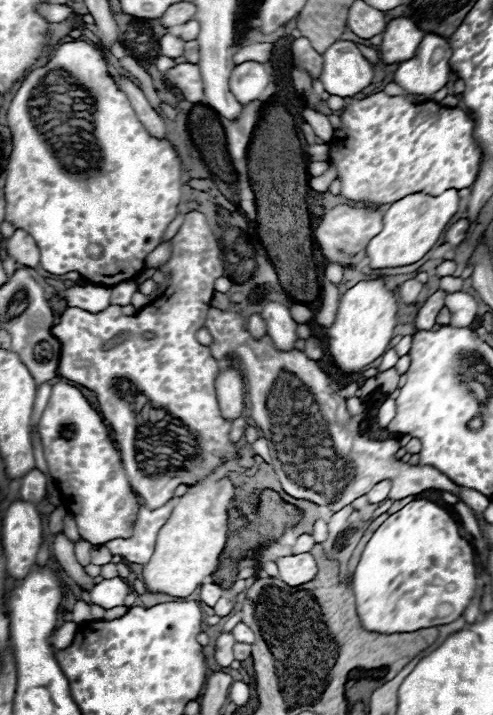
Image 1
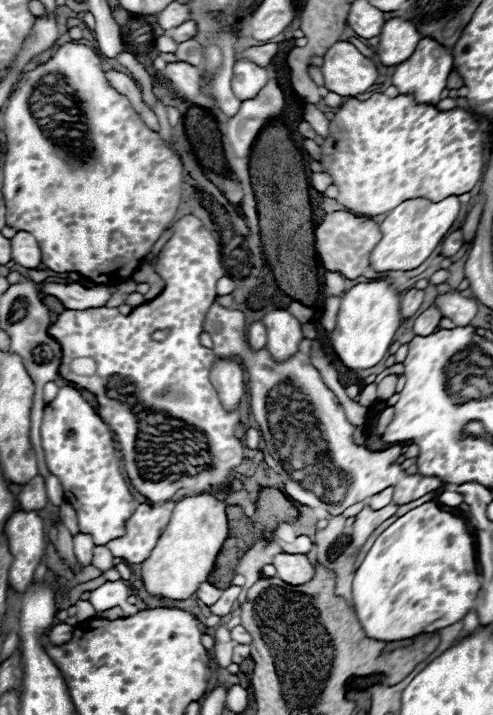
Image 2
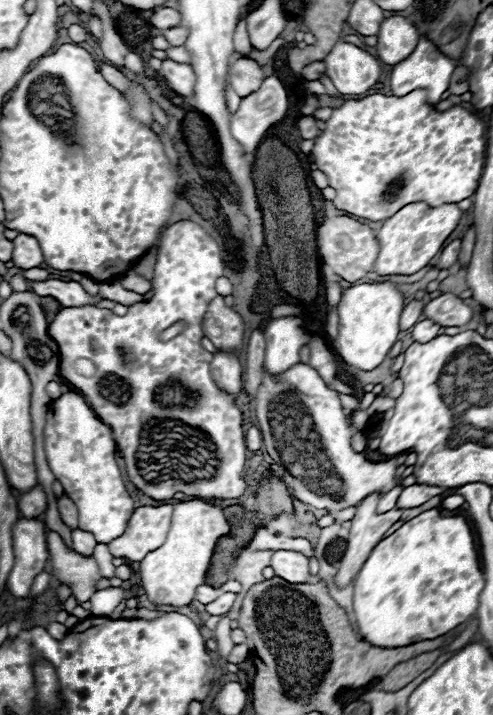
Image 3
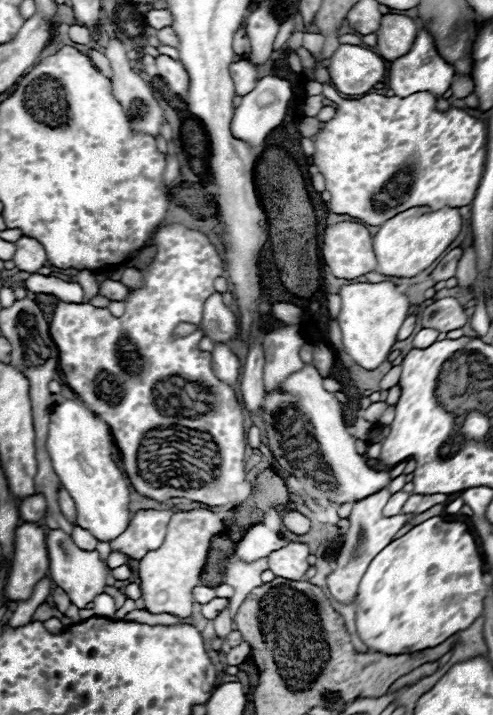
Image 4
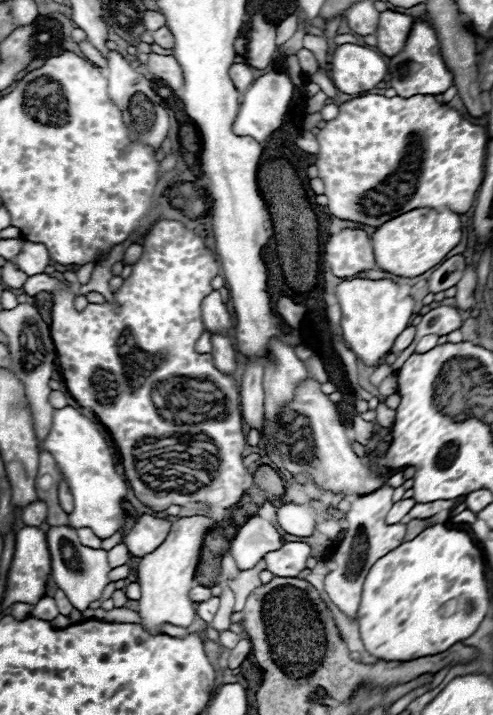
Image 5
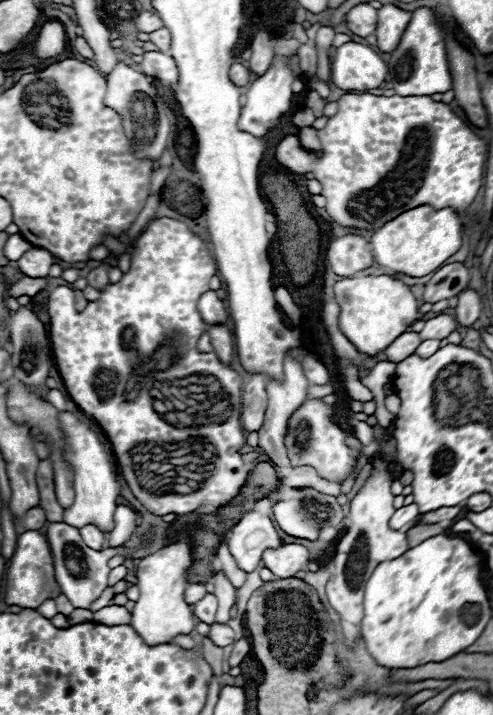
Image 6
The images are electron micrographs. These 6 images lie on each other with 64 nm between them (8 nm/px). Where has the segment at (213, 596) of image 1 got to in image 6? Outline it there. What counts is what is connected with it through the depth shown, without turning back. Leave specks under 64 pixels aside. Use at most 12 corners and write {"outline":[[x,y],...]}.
{"outline":[[190,584],[184,592],[188,604],[202,600],[206,592],[204,584]]}

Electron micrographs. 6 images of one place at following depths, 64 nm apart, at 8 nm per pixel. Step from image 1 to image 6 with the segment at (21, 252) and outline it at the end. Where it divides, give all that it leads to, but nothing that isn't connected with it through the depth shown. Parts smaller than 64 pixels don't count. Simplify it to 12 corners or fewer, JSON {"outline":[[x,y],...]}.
{"outline":[[30,246],[16,266],[30,278],[46,278],[54,256]]}

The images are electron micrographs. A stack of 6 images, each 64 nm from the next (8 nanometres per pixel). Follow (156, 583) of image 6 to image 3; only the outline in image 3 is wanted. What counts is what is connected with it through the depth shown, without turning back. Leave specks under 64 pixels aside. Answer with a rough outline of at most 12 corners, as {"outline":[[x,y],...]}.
{"outline":[[208,500],[174,506],[160,548],[140,562],[154,604],[186,606],[230,530]]}

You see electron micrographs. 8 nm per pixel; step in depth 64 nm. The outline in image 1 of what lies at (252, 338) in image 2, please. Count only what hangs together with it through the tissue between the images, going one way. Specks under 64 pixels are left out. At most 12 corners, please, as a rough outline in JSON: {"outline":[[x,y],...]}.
{"outline":[[260,314],[248,318],[248,330],[254,338],[266,334],[266,322]]}

